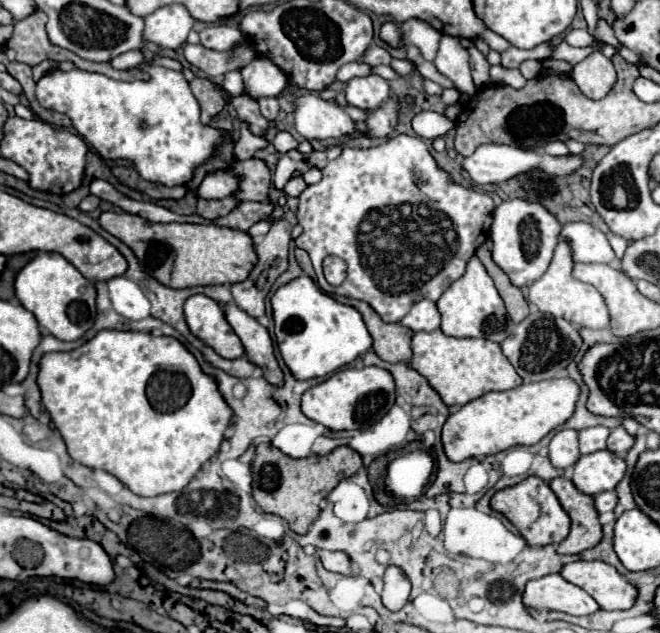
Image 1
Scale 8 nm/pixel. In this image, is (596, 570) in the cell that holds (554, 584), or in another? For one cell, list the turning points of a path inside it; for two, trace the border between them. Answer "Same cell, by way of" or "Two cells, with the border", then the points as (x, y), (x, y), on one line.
Two cells, with the border (561, 574), (568, 582), (574, 583), (591, 595), (599, 603), (601, 610)

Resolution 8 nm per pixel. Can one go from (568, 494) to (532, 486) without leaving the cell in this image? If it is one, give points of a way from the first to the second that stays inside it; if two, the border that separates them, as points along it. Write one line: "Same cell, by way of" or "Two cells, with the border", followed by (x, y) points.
Two cells, with the border (549, 482), (549, 487), (555, 492), (563, 509), (567, 511), (571, 518), (571, 528), (567, 538), (555, 545)

